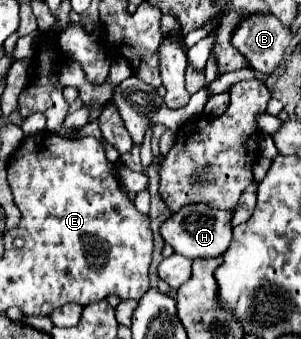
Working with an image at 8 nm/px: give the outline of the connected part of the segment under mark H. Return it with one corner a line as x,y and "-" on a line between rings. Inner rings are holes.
194,204
184,206
180,212
172,214
160,228
160,234
166,244
174,248
176,254
188,256
188,258
216,258
222,256
232,240
232,212
210,208
206,204

